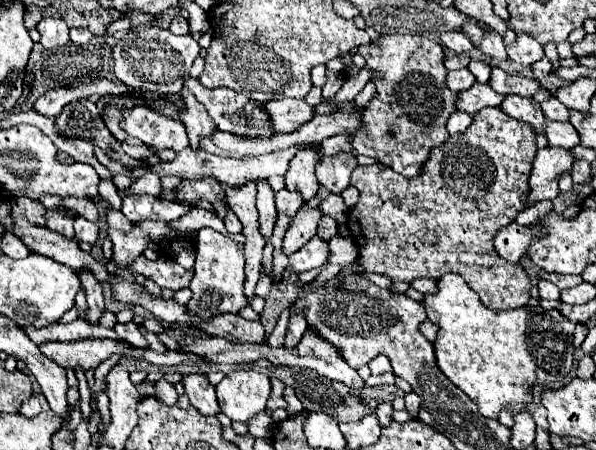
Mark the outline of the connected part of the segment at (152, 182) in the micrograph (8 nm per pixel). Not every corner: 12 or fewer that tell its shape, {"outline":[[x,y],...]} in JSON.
{"outline":[[150,171],[136,179],[128,189],[118,191],[126,195],[148,193],[158,197],[162,193],[160,177]]}

